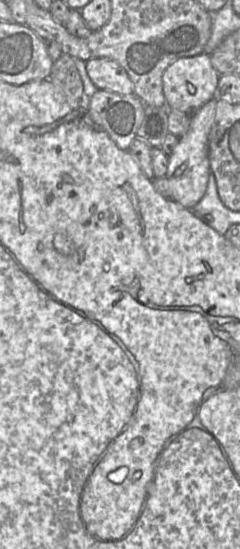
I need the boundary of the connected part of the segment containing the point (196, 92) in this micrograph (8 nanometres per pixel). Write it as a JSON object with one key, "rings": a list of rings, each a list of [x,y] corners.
{"rings":[[[210,54],[183,57],[163,73],[163,93],[168,109],[192,114],[216,98],[220,73],[212,66]]]}

